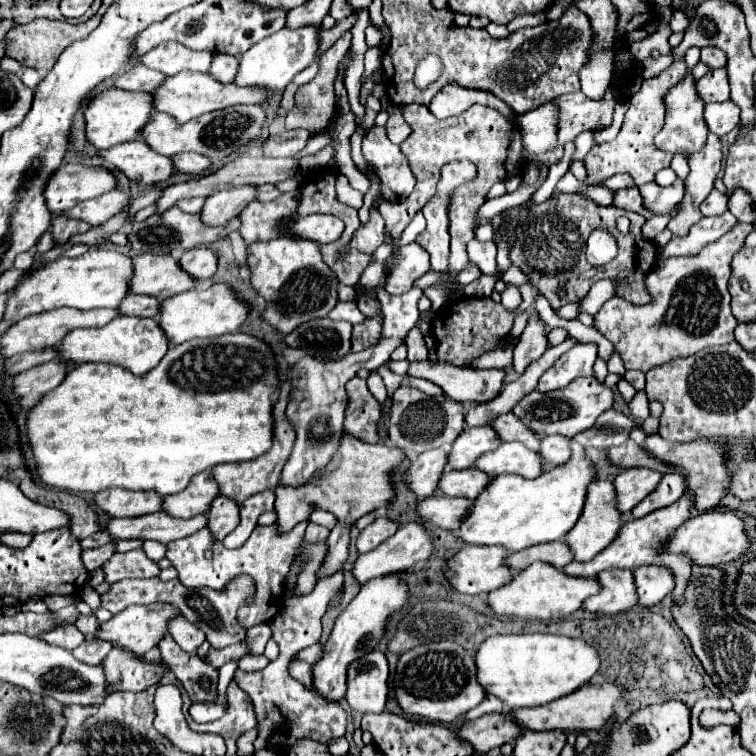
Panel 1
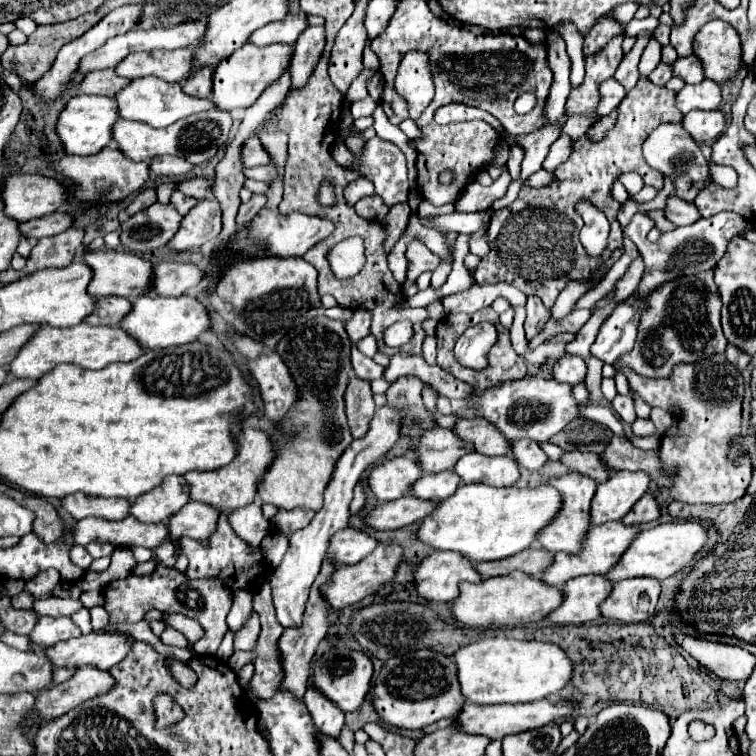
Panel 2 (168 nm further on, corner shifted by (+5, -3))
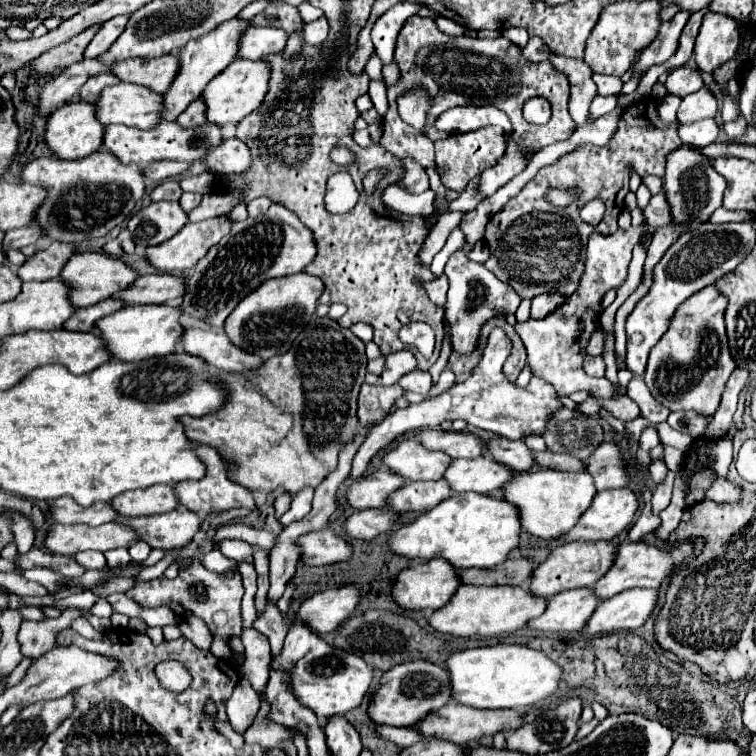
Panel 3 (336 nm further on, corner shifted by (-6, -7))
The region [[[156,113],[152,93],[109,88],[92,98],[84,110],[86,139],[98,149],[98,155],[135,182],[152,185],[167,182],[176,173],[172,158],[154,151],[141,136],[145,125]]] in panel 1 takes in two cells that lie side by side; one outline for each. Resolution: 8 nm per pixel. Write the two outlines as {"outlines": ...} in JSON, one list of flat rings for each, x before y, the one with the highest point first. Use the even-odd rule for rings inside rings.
{"outlines":[[[109,88,92,98,84,110,86,139,98,149,110,149,119,143,131,142,141,136,145,125,156,113,152,93]],[[142,136,110,149,98,150,98,155,127,178,142,184,167,182,176,173,172,158,154,151]]]}

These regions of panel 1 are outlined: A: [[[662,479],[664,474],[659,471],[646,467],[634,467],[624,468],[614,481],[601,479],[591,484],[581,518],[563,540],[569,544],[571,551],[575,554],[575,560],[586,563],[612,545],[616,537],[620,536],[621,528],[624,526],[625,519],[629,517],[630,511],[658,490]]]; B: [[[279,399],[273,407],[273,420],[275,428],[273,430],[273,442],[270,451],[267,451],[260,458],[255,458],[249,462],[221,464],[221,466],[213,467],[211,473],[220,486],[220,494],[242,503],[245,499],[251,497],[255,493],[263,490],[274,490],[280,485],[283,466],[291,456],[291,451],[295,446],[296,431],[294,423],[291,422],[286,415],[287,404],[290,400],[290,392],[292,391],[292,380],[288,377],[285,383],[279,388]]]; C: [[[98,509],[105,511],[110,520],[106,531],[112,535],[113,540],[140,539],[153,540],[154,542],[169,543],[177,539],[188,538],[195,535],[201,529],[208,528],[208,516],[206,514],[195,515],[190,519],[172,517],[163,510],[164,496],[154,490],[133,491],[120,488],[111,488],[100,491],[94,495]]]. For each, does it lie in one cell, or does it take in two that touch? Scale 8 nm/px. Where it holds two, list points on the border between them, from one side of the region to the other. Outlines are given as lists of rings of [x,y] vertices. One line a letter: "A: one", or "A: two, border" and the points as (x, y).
A: two, border (614, 481), (616, 506), (626, 517)
B: one
C: two, border (162, 510), (136, 516), (110, 518)

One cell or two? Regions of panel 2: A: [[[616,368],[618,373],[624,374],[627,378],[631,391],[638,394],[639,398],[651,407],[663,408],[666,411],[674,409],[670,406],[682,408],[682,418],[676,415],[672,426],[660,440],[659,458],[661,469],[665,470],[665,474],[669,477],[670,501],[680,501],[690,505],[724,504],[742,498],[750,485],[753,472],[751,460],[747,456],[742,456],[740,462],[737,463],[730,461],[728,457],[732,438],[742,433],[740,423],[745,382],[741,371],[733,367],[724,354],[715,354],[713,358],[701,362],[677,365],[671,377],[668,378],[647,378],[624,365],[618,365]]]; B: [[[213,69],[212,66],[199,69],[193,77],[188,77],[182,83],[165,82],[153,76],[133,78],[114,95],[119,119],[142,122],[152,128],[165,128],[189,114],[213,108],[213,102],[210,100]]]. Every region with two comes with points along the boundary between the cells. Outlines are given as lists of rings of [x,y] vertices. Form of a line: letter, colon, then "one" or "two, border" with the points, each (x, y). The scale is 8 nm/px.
A: one
B: two, border (181, 83), (181, 88), (189, 96), (209, 99)

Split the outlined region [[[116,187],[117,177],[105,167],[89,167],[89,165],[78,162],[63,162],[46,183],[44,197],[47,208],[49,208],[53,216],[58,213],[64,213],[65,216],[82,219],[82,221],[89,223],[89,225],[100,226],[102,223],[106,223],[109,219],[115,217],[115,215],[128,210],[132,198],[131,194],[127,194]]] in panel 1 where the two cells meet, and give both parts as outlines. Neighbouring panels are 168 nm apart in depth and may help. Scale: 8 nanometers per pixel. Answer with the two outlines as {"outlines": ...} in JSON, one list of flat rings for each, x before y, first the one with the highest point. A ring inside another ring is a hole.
{"outlines":[[[63,162,46,183,44,197,54,215,76,207,77,203,96,199,117,187,117,177,105,167]],[[115,188,96,199,77,203,76,207,68,209,64,214,68,217,82,219,89,225,100,226,115,215,128,210,131,198,131,194]]]}

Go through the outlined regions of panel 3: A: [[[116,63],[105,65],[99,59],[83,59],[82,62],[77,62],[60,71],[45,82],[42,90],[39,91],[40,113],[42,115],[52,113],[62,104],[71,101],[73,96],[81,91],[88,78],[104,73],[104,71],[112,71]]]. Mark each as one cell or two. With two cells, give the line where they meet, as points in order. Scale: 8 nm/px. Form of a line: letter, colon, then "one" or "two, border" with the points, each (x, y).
A: one

